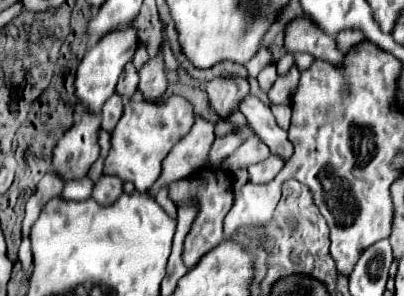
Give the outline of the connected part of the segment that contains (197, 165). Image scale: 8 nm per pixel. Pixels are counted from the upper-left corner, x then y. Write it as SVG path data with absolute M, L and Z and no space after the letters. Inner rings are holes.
M195 117L191 131L165 157L163 173L149 190L149 195L155 197L161 187L169 187L171 183L187 179L203 169L213 139L213 125L203 117Z

